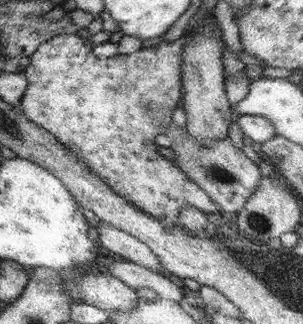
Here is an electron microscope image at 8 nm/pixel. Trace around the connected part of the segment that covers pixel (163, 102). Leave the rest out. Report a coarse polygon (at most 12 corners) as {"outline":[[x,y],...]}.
{"outline":[[76,33],[20,110],[133,206],[218,215],[156,152],[189,35],[100,60]]}

